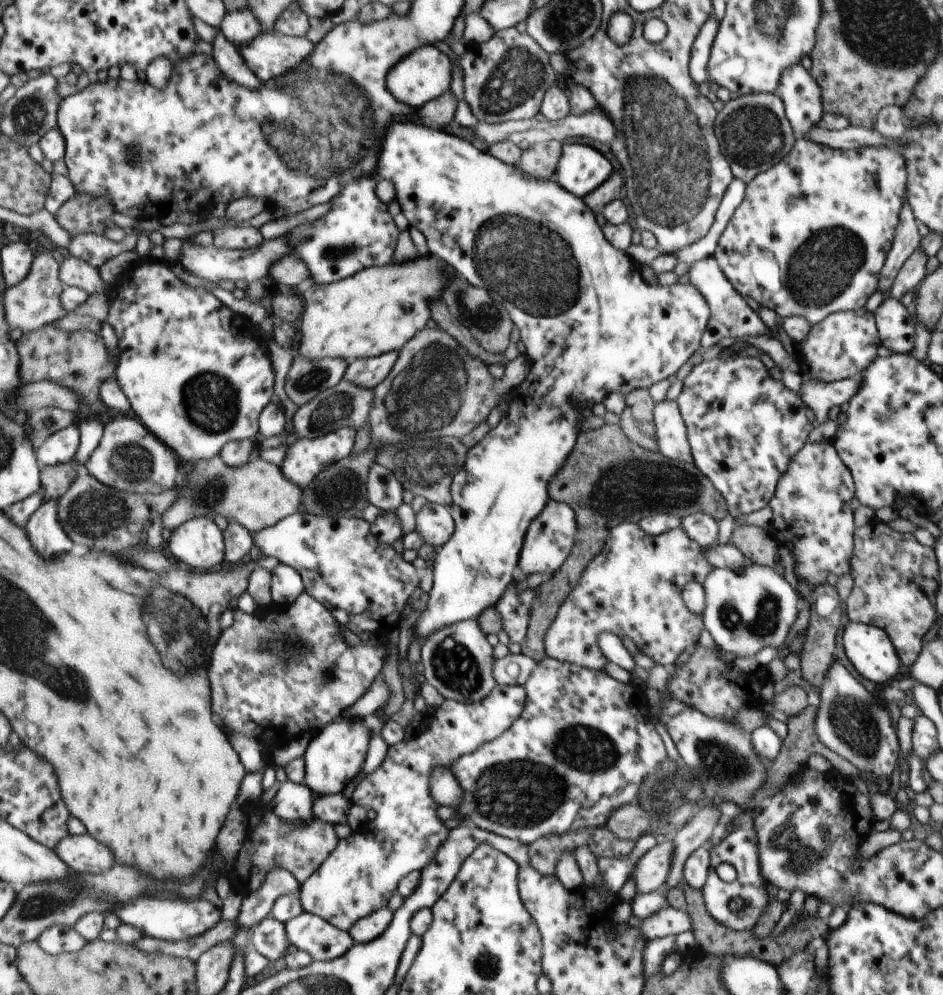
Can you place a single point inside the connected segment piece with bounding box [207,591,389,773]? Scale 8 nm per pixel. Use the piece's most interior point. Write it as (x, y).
(266, 700)

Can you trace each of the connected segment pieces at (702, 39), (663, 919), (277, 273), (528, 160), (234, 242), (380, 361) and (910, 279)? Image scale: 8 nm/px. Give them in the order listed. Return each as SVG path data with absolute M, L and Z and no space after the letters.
M713 17L706 20L694 40L690 52L689 71L690 76L697 85L701 84L708 78L707 61L709 58L710 48L714 42L714 36L718 29L718 23Z
M665 907L643 919L643 923L637 930L639 930L639 937L649 942L657 937L667 935L675 937L682 932L691 931L692 924L685 910Z
M291 253L275 263L270 274L278 282L303 290L312 283L309 267L299 255Z
M556 140L530 144L520 152L520 159L515 166L538 179L553 179L561 145Z
M251 226L222 227L214 232L214 244L220 249L241 250L261 246L265 238L259 230Z
M389 351L376 357L365 357L350 364L345 380L364 389L373 389L390 374L399 351Z
M920 246L912 252L912 255L905 260L893 284L890 286L889 297L899 300L905 292L914 293L916 286L923 280L927 273L926 260L927 256L923 254Z

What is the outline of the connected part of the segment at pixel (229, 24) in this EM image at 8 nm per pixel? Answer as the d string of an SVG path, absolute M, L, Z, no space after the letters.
M247 7L245 10L228 12L223 19L221 30L239 48L250 42L261 32L261 21Z

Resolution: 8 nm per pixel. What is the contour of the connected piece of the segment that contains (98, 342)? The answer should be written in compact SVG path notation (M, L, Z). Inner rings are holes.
M51 324L33 332L23 333L16 343L22 358L22 379L24 382L28 384L51 379L63 386L72 388L82 398L81 416L86 417L86 415L92 414L93 409L101 410L103 406L107 407L100 397L100 388L107 379L115 379L119 354L115 358L109 356L109 350L107 350L107 346L105 346L100 334L83 329L68 331Z

